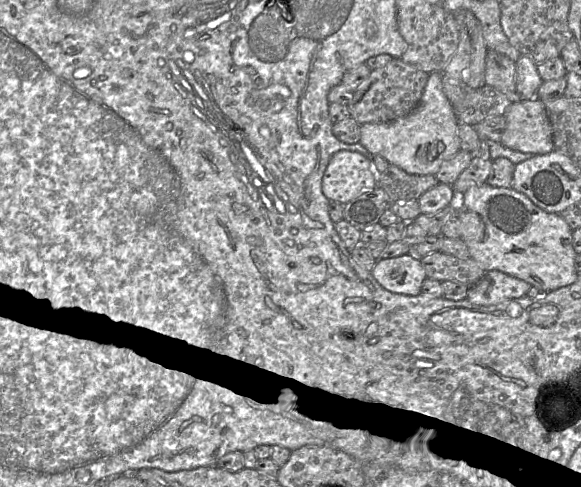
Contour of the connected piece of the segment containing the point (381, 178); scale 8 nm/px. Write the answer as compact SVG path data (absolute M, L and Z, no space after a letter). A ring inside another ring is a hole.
M393 164L378 175L378 186L388 195L390 205L399 200L418 200L437 184L439 181L435 175L409 174Z

